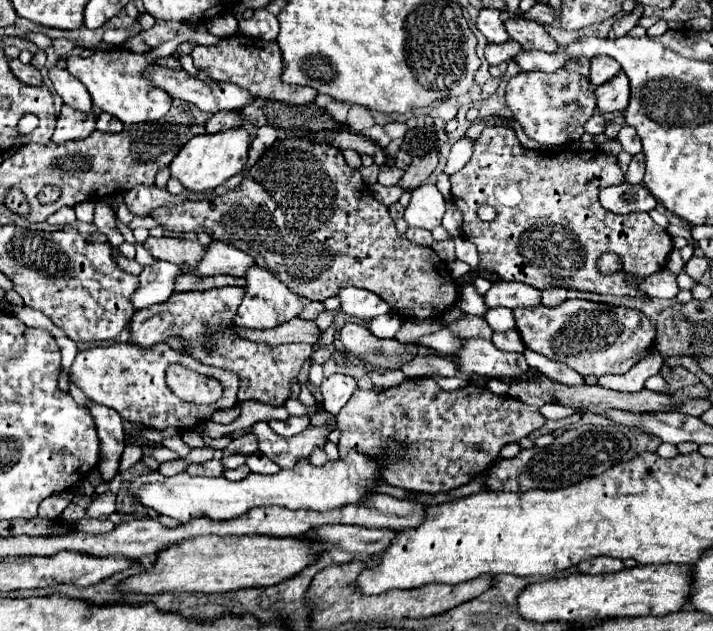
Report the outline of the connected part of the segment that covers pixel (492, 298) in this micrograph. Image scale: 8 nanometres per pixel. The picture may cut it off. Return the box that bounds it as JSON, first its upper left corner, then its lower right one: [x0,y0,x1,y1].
[484,281,540,309]

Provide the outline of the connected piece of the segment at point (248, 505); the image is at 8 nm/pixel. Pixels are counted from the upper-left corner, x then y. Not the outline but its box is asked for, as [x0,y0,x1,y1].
[126,451,380,523]

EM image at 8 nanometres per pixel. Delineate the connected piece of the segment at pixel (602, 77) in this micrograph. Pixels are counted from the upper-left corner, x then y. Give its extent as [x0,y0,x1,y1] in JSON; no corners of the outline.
[590,55,622,87]

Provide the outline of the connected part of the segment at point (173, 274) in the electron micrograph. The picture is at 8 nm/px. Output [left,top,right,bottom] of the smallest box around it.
[132,261,182,309]

